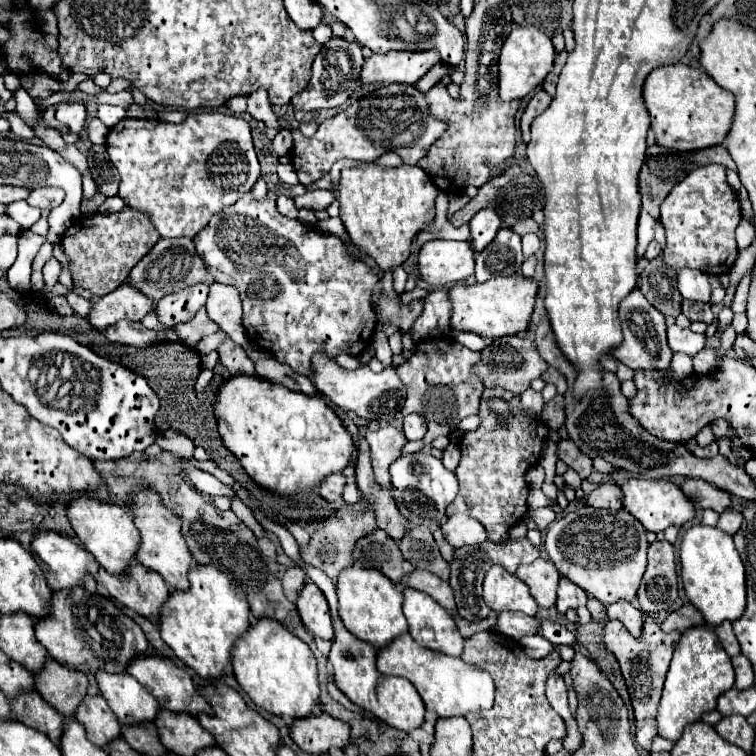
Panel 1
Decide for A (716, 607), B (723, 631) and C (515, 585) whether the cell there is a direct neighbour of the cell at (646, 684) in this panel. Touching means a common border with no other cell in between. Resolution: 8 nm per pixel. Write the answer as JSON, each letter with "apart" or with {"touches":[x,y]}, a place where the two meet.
{"A":"apart","B":"apart","C":"apart"}

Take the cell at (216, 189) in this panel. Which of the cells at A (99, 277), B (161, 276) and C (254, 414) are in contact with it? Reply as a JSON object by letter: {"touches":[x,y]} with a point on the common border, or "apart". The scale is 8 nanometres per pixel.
{"A":{"touches":[147,217]},"B":{"touches":[177,237]},"C":"apart"}

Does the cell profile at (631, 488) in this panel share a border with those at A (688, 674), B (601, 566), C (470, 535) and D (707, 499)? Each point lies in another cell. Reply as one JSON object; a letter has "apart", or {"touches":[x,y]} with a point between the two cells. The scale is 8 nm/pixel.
{"A":"apart","B":{"touches":[636,518]},"C":"apart","D":{"touches":[687,496]}}

